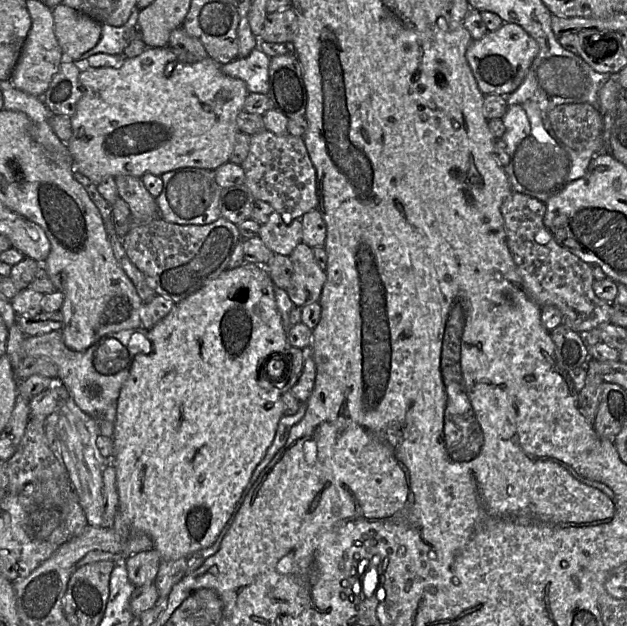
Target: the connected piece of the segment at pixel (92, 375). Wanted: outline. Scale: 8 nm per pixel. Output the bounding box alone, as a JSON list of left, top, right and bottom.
[22,327,148,422]

